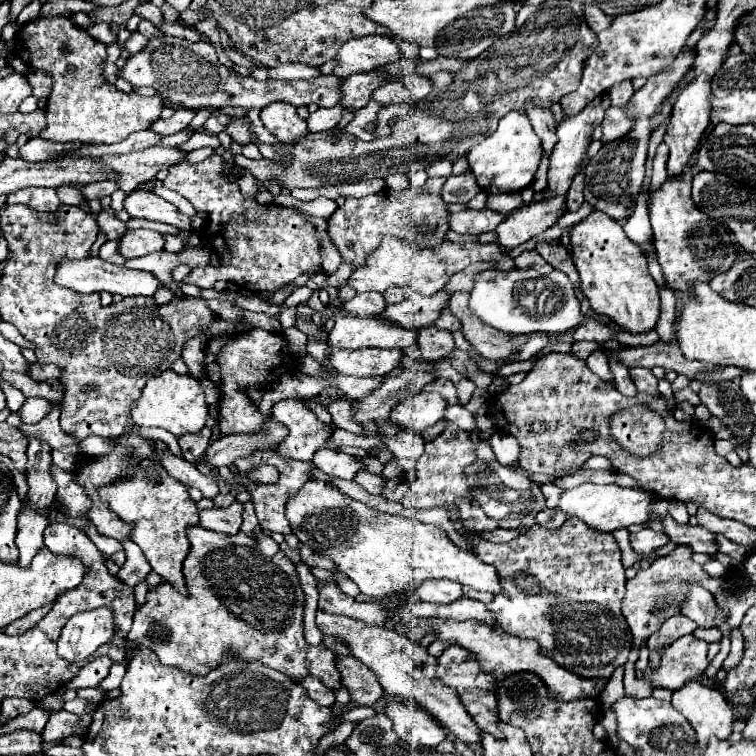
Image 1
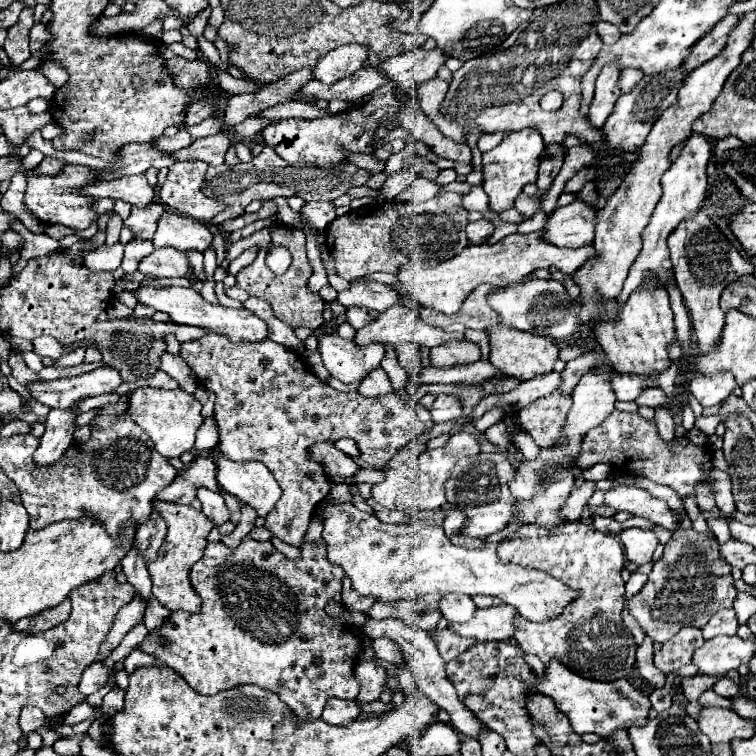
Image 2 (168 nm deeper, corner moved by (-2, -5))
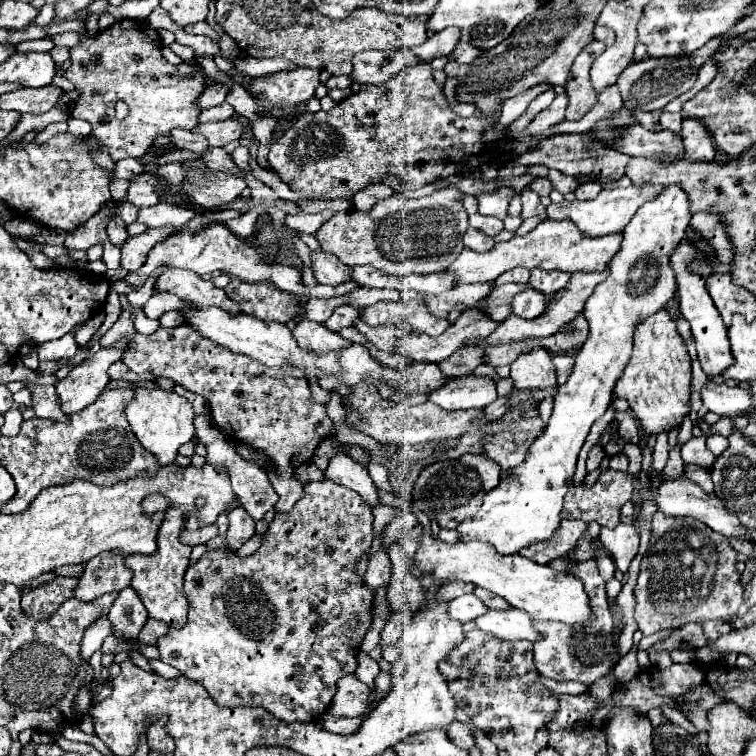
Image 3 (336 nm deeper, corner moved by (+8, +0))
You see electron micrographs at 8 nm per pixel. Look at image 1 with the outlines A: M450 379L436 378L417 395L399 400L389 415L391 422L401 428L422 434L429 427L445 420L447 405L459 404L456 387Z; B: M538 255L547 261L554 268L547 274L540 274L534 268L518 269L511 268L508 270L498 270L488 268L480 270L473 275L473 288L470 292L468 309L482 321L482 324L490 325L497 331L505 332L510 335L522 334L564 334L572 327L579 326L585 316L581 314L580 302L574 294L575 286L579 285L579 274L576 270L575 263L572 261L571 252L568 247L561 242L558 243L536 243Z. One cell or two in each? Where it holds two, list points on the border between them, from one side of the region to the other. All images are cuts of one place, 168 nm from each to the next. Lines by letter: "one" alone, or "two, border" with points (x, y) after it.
A: two, border (423, 391), (436, 391), (447, 404)
B: two, border (554, 269), (560, 269), (574, 286)

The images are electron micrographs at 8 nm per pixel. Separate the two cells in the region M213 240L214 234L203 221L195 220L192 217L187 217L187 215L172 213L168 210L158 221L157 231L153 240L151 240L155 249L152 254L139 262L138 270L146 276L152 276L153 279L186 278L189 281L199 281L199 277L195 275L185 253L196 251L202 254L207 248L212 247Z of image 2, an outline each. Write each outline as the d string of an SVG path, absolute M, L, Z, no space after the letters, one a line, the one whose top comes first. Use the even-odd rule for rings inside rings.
M166 211L158 221L152 243L155 249L172 247L179 252L204 253L212 247L214 234L201 220Z
M172 247L154 249L152 254L139 262L140 272L153 279L186 278L189 281L199 281L199 277L190 265L185 252L179 252Z

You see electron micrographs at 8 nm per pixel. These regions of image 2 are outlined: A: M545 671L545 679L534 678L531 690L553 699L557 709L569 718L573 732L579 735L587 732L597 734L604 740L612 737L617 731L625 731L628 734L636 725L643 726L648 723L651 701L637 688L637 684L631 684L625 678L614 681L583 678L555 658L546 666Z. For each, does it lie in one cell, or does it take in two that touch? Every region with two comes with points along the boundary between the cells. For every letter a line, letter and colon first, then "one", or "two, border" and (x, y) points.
A: one

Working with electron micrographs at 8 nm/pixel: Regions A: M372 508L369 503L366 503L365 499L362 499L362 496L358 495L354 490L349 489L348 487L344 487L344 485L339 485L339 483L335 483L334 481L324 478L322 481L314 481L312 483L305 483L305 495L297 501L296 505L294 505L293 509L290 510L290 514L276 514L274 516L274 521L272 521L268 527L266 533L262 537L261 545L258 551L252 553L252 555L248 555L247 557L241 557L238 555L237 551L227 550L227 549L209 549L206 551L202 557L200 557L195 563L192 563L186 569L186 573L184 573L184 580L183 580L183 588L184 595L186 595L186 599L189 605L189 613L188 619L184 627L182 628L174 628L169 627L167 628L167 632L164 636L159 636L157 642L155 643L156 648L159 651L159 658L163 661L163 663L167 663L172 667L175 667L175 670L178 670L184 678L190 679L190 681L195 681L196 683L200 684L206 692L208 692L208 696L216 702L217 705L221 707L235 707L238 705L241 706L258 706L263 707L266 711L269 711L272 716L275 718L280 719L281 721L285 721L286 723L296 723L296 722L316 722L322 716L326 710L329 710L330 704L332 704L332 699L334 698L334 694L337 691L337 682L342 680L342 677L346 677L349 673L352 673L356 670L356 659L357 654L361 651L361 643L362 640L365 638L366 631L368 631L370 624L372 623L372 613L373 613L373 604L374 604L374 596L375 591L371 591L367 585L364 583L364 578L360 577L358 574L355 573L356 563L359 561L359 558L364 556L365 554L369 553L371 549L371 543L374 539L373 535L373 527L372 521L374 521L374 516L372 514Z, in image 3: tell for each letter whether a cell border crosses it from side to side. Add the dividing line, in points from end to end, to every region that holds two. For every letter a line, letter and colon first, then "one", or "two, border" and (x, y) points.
A: one

